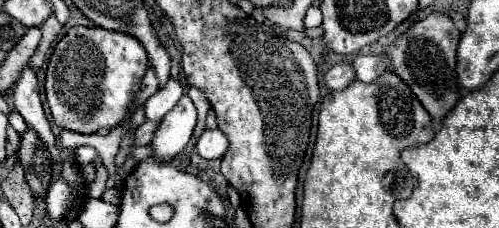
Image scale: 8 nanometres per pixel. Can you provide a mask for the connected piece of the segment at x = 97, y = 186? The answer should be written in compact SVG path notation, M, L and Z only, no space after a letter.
M99 156L95 160L94 166L97 170L96 178L92 183L87 185L86 193L90 198L99 199L105 190L108 173L106 167L101 163Z

